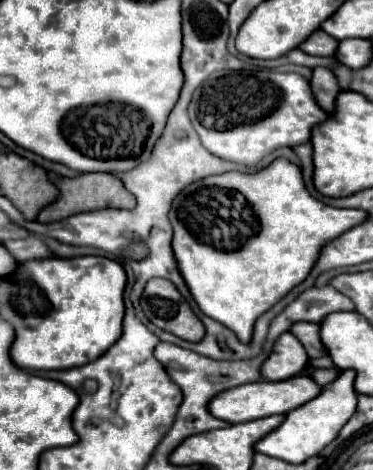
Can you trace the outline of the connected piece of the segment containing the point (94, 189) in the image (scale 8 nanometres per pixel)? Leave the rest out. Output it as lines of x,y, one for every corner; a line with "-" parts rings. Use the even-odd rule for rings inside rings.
80,174
76,178
60,178
58,180
58,190
60,190
58,200
54,204
46,206
38,214
38,222
50,224
50,222
58,222
58,220
64,220
64,218
80,214
80,212
104,210
104,208
132,210
136,206
136,198
124,188
122,180
118,176
114,176
114,174
-
78,178
86,178
86,180
78,180

